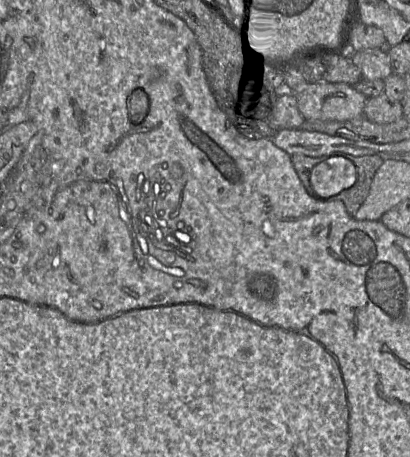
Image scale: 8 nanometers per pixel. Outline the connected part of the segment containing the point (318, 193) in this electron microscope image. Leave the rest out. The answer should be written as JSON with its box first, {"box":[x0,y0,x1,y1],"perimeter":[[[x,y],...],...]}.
{"box":[310,156,357,200],"perimeter":[[[330,156],[314,166],[310,184],[316,198],[328,200],[352,187],[357,180],[355,164],[343,156]]]}

